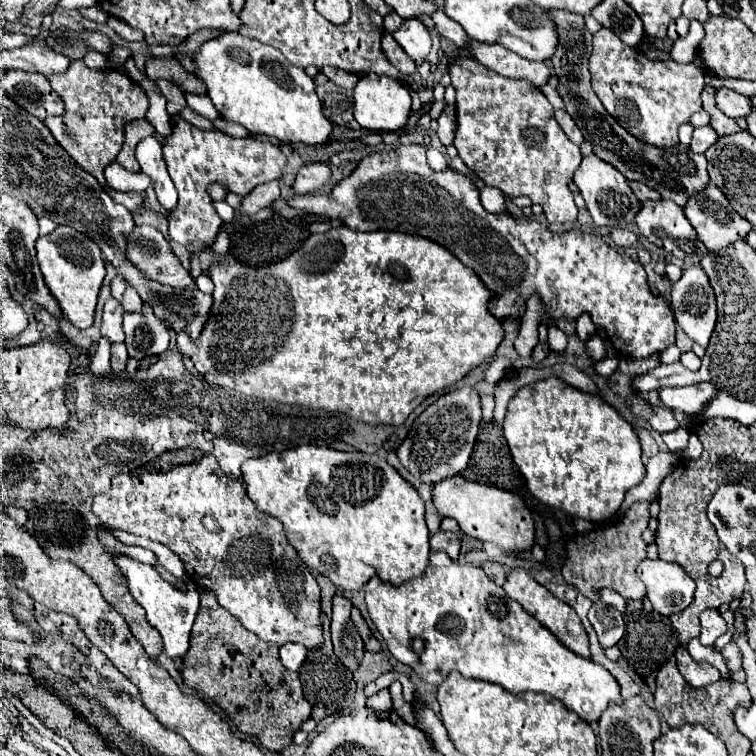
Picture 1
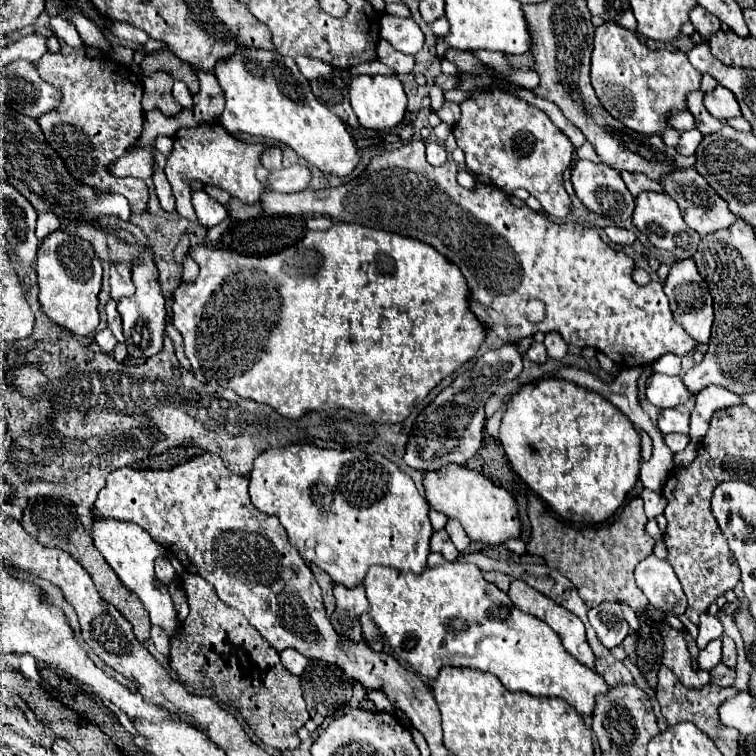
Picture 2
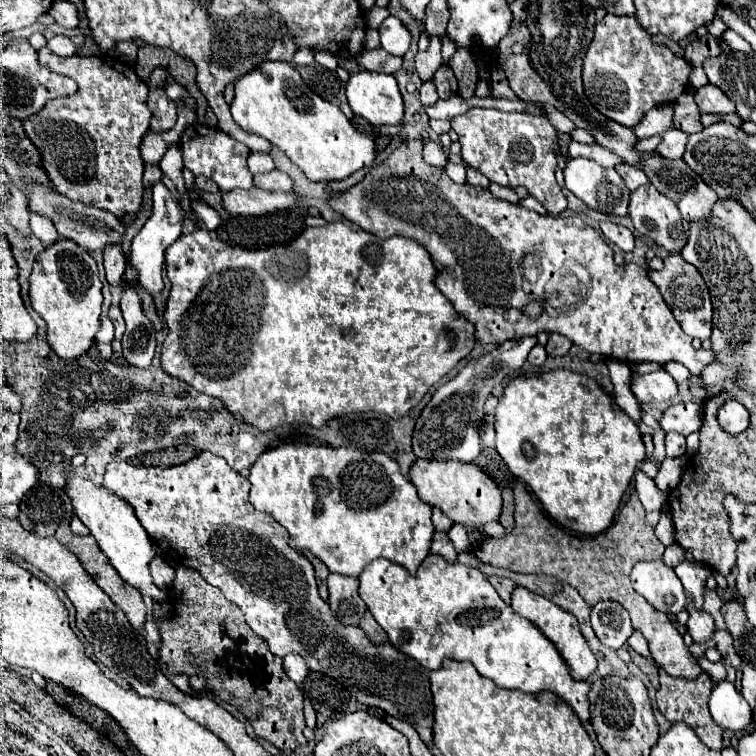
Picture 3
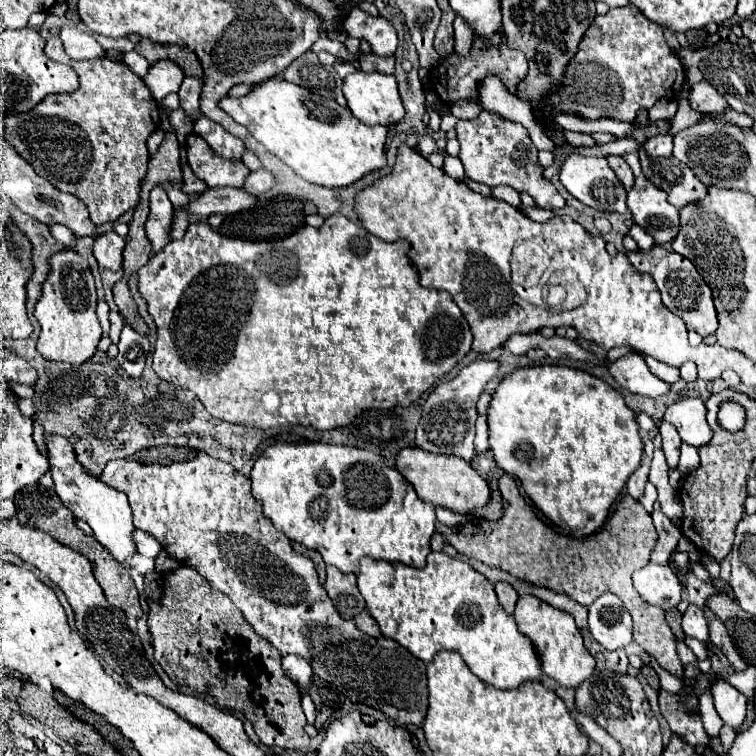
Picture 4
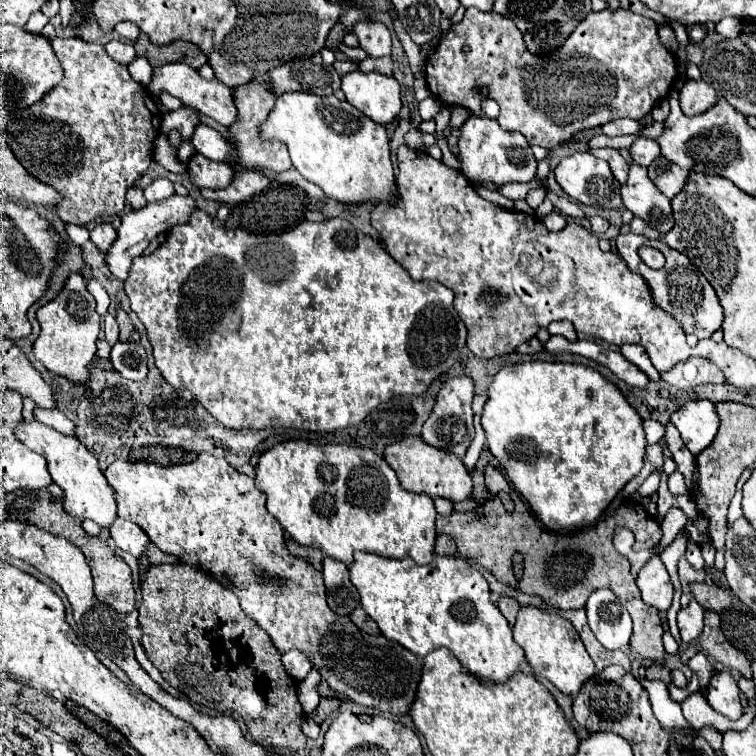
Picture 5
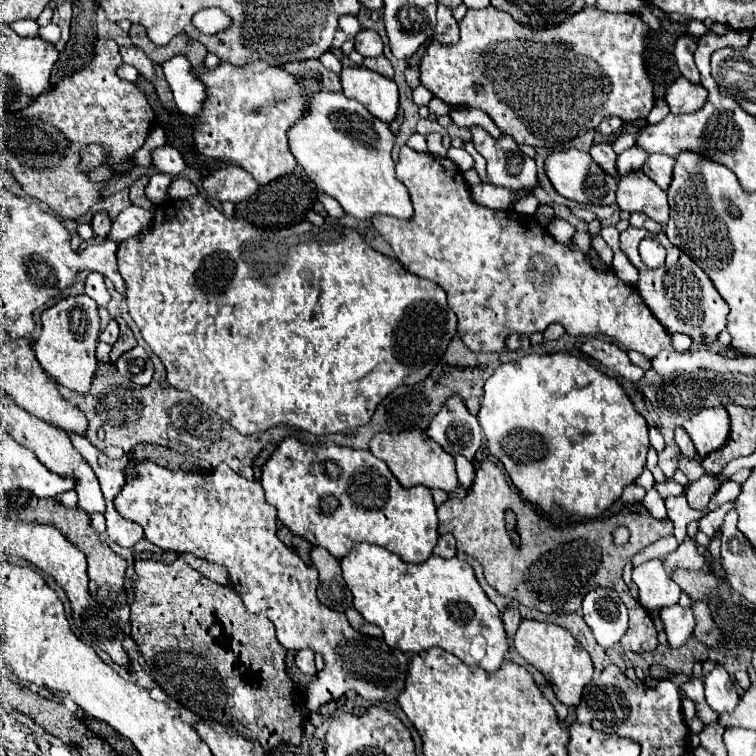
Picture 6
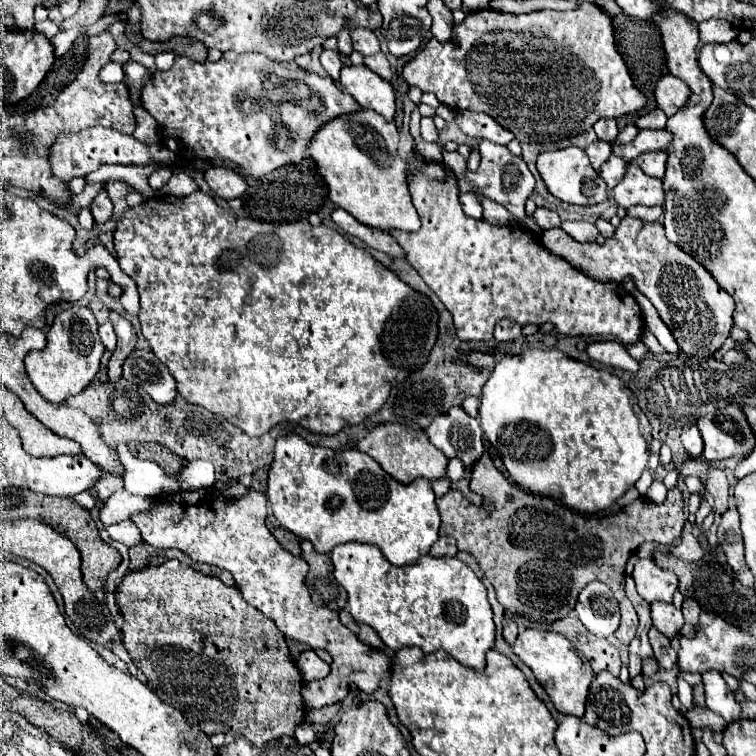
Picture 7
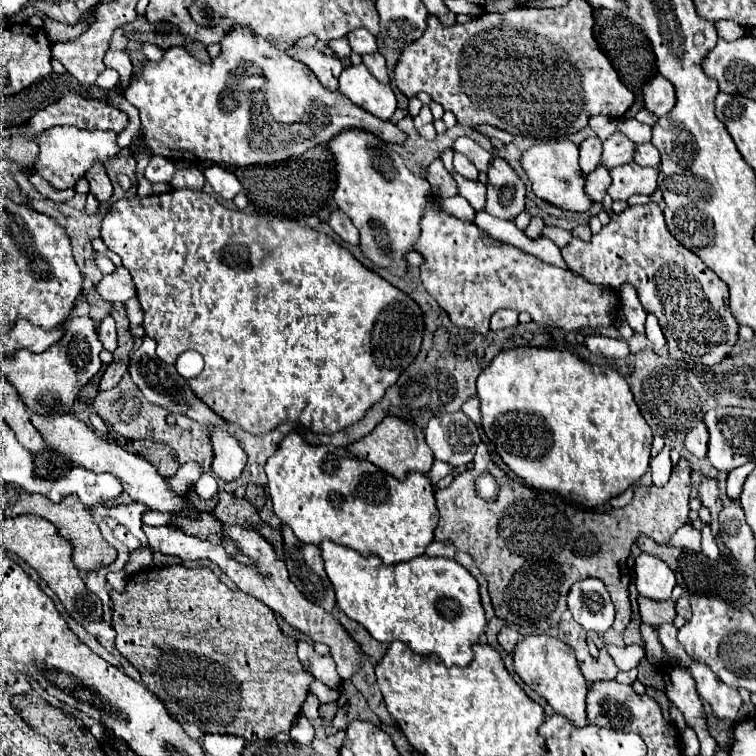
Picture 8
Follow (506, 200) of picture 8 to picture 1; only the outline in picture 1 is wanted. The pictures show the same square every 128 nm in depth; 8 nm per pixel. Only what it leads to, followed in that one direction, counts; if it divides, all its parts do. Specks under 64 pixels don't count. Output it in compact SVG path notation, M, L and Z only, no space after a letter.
M458 58L454 64L450 64L448 74L452 78L452 86L456 88L458 128L454 136L454 146L462 162L486 186L494 186L510 198L528 196L532 202L540 204L550 224L552 222L574 222L578 216L578 208L574 204L568 184L574 176L574 170L582 162L582 154L580 154L580 148L568 140L568 136L562 132L562 128L554 120L554 108L546 100L546 96L540 94L532 82L504 78L472 58Z

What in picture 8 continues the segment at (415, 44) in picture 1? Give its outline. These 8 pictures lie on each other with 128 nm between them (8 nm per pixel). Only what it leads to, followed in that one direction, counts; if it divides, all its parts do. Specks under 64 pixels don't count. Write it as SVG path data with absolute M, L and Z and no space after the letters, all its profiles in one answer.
M356 28L356 30L348 32L346 38L348 38L348 44L350 44L352 52L356 52L360 56L376 52L376 38L364 28Z

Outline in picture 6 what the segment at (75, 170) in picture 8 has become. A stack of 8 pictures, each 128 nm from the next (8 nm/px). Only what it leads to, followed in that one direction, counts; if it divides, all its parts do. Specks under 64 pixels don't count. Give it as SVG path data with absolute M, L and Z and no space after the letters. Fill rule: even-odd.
M86 144L86 146L80 150L78 170L80 170L80 172L90 172L90 170L102 166L106 158L108 158L108 148L104 148L102 144ZM160 146L160 148L154 148L150 152L152 156L152 164L164 172L164 174L170 174L170 176L178 176L186 164L184 164L184 158L182 154L174 148L174 146Z

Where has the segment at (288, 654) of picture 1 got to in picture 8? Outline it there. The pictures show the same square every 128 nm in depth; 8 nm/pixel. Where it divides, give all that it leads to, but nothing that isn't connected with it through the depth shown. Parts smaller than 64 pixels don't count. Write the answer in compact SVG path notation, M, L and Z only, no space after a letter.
M298 640L298 658L300 662L304 664L304 668L320 682L324 682L328 688L334 688L338 690L340 694L344 692L342 688L342 680L336 672L336 662L334 658L328 654L328 656L320 656L314 652L312 644L306 642L306 640Z

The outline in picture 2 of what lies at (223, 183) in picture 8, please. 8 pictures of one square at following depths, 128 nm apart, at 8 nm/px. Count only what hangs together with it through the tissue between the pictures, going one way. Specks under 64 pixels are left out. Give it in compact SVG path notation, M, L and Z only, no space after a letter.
M290 166L268 174L268 188L274 192L302 192L306 190L310 172L304 166Z

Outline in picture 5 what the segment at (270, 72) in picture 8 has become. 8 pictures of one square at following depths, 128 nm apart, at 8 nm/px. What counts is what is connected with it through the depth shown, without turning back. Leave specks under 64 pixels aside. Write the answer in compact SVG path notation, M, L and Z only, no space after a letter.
M256 74L250 82L240 84L238 88L234 88L232 92L234 96L234 104L238 110L236 122L232 126L228 126L230 136L226 136L226 140L230 144L236 146L236 162L246 168L246 170L270 170L270 172L286 172L292 168L286 144L280 140L264 140L260 136L260 124L268 118L274 102L276 102L276 94L272 92L272 80L268 74Z

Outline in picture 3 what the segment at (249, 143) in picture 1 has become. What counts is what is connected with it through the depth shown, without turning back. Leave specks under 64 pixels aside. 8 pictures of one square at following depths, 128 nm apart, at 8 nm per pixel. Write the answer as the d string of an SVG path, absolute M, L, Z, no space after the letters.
M190 124L180 140L182 154L184 154L184 166L194 174L194 176L208 176L212 178L222 192L228 192L232 188L252 188L252 174L248 170L246 158L248 158L248 148L240 144L238 140L232 140L230 136L224 136L218 128L206 126L206 124Z

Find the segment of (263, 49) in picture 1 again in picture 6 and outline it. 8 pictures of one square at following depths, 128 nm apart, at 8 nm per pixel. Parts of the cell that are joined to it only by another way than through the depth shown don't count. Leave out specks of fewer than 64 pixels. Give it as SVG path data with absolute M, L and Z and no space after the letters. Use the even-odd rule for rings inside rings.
M176 54L162 64L162 70L172 88L178 110L182 114L196 116L204 104L204 86L198 84L198 78L192 72L192 66L188 64L188 60ZM318 92L310 96L310 108L306 116L288 130L290 150L296 156L298 164L302 164L308 178L328 196L336 198L346 214L366 220L368 216L388 214L402 220L410 220L414 214L410 196L406 186L396 178L394 160L390 156L394 146L394 134L386 122L372 116L360 102L346 98L344 94L334 92Z

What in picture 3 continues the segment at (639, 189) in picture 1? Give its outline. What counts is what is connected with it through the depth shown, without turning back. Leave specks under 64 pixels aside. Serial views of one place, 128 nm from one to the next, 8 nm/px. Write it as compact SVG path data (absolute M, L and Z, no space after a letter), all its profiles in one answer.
M618 164L618 166L616 166L616 172L624 178L624 182L626 182L626 186L628 186L630 190L636 190L638 186L642 186L642 184L648 182L648 178L646 178L646 176L642 174L642 170L636 168L636 166Z

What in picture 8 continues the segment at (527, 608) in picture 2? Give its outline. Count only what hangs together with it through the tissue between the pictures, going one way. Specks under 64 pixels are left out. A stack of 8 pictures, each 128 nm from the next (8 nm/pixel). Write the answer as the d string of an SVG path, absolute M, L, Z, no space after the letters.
M526 636L520 644L516 644L514 654L514 672L522 678L526 686L530 686L534 692L538 692L556 714L566 716L576 728L586 726L586 692L588 682L584 680L578 660L574 658L574 652L568 644L550 638L550 636Z

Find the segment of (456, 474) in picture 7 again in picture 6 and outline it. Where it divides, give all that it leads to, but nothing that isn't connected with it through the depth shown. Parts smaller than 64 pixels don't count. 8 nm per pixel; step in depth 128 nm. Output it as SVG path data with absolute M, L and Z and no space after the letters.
M458 456L456 458L456 474L458 474L460 486L468 488L472 484L472 480L474 480L474 466L464 456Z

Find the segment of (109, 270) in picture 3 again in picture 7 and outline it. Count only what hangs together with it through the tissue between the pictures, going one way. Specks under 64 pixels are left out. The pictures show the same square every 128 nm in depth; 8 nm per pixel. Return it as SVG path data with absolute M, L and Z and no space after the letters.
M102 190L102 192L96 194L96 198L92 200L90 210L92 210L92 216L94 216L94 220L98 224L106 222L112 216L112 202L110 202L110 196L108 196L106 190Z

